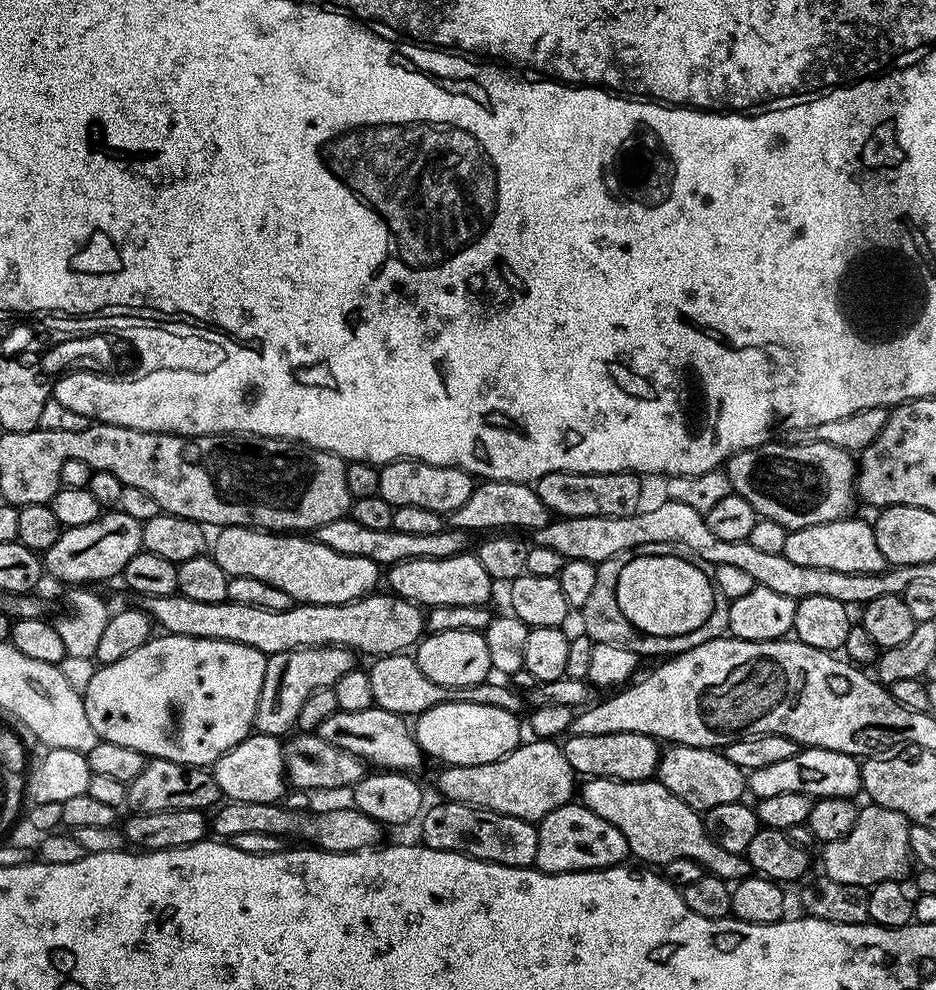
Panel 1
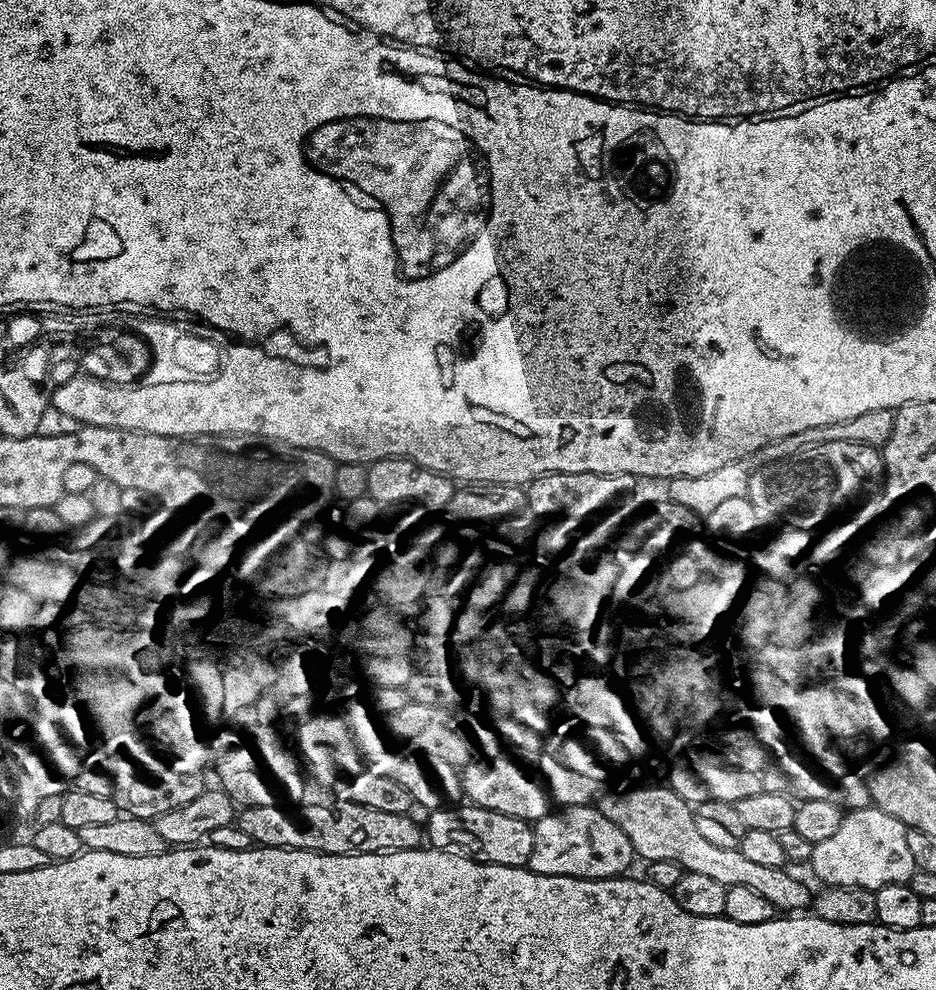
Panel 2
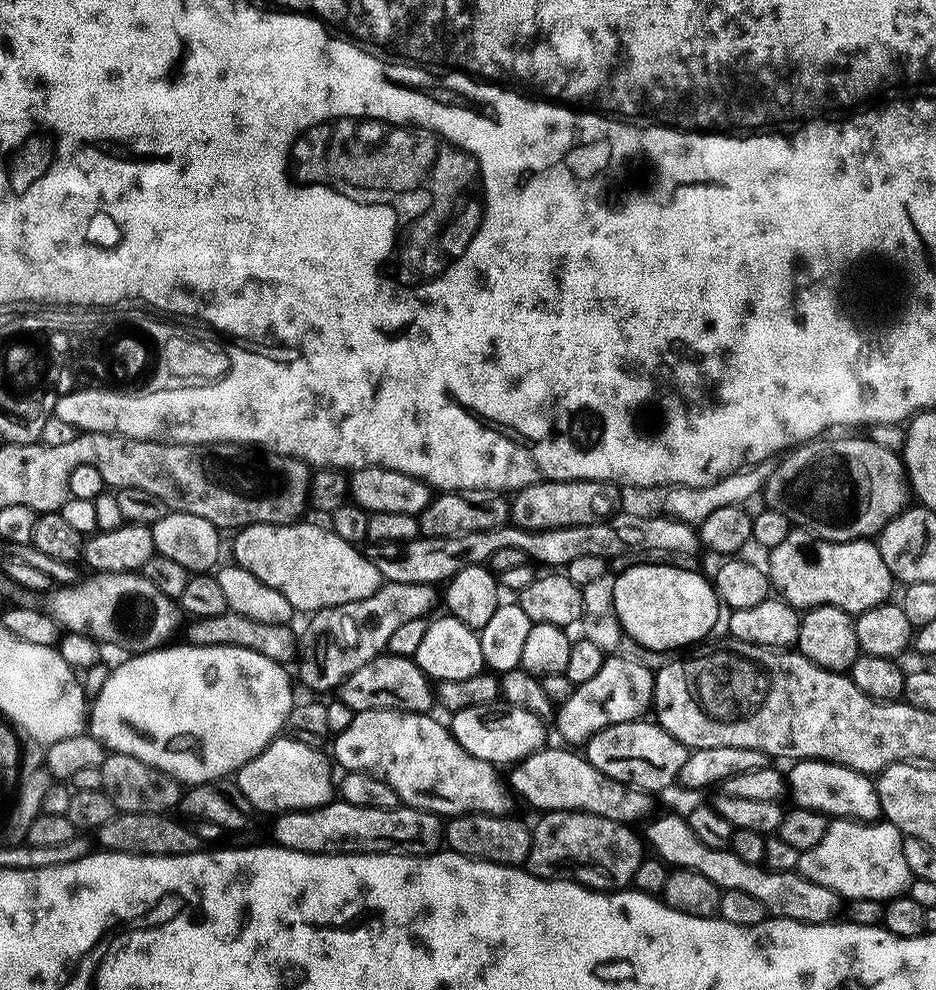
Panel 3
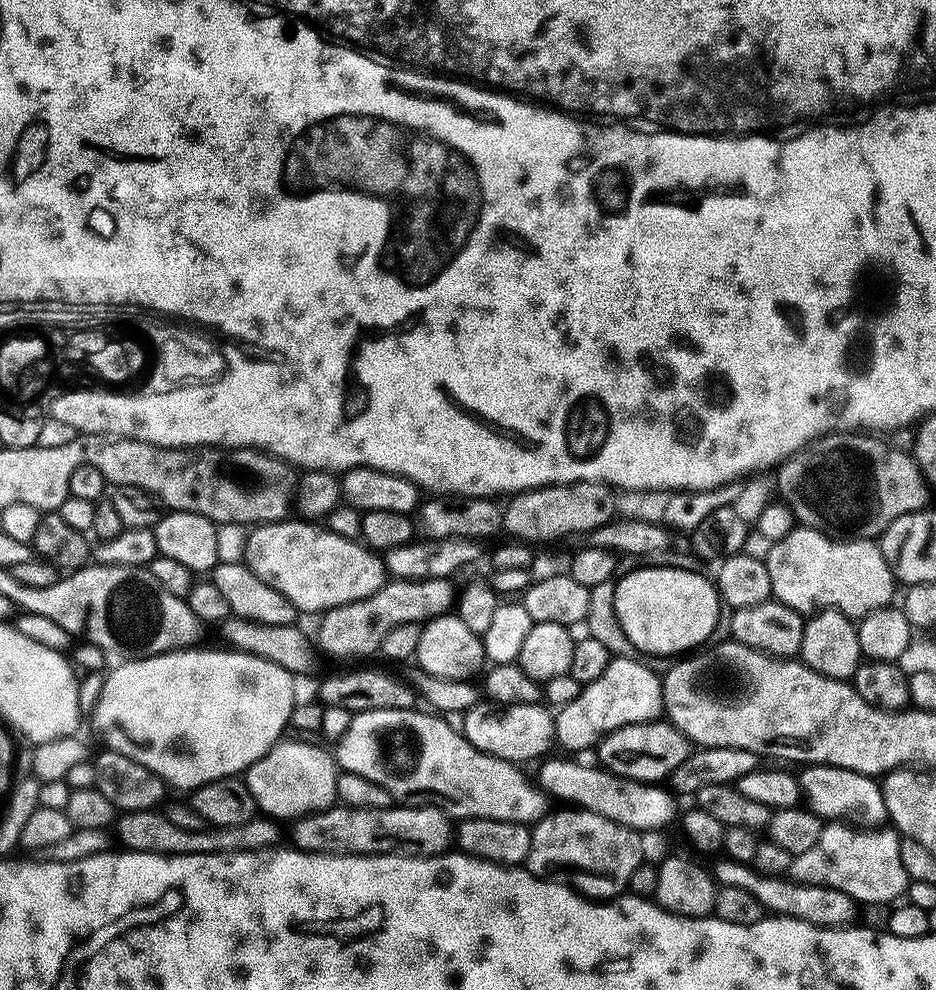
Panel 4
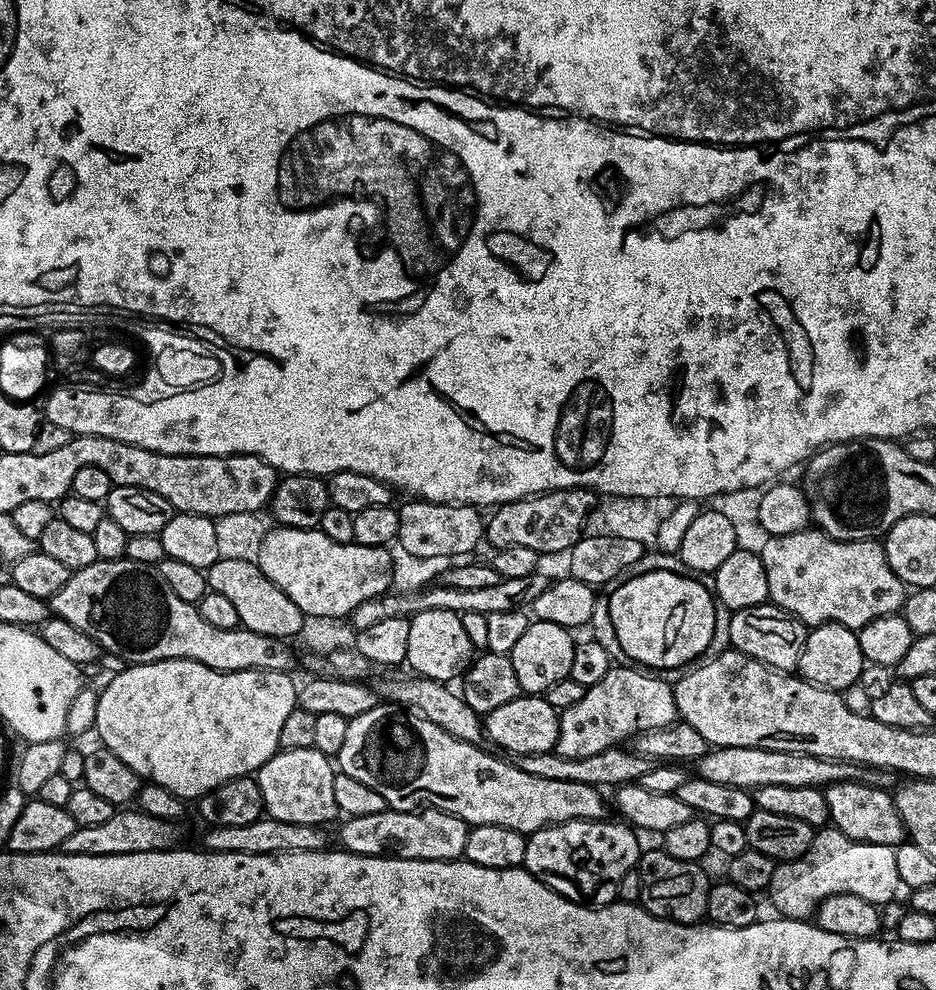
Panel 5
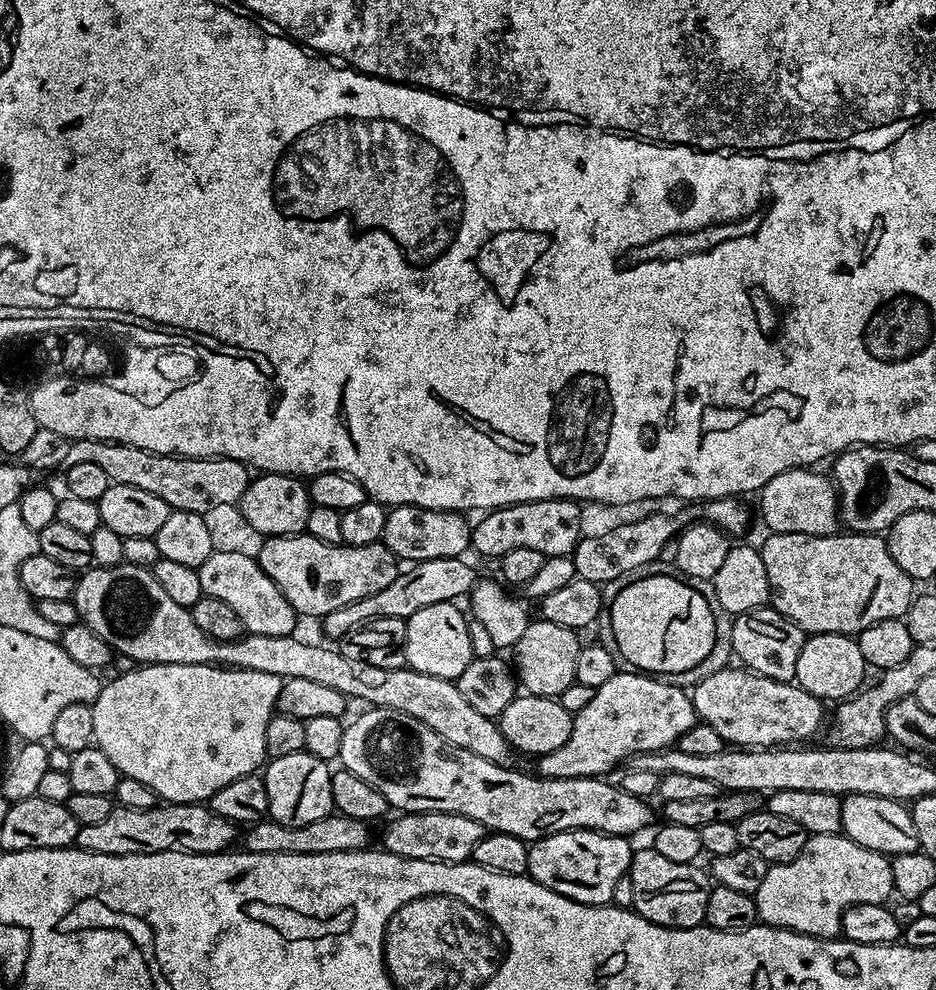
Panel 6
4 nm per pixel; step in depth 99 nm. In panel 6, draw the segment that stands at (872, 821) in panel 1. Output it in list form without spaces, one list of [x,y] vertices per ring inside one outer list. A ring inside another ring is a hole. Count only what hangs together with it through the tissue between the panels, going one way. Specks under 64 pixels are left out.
[[[843,834],[834,836],[814,836],[809,835],[804,848],[790,862],[785,864],[773,864],[768,869],[766,878],[762,878],[762,886],[758,886],[756,891],[756,914],[763,923],[773,928],[789,928],[792,932],[801,932],[804,936],[819,936],[821,938],[836,938],[840,936],[840,915],[843,914],[850,906],[855,904],[884,904],[887,896],[893,895],[892,886],[892,862],[883,852],[875,852],[869,848],[858,846],[851,838]]]

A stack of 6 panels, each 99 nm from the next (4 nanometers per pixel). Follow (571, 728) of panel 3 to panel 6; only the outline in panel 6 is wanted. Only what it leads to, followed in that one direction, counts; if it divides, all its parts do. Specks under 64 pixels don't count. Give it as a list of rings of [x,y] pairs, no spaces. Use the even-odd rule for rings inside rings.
[[[620,670],[610,682],[596,689],[594,698],[582,710],[578,710],[572,718],[570,738],[562,742],[554,751],[539,757],[539,775],[550,780],[565,780],[566,778],[586,778],[587,776],[603,777],[604,772],[616,768],[620,763],[636,756],[639,752],[663,752],[675,745],[698,722],[698,717],[692,705],[691,695],[683,692],[676,684],[667,684],[667,679],[653,678],[648,674],[637,674],[632,670]]]

